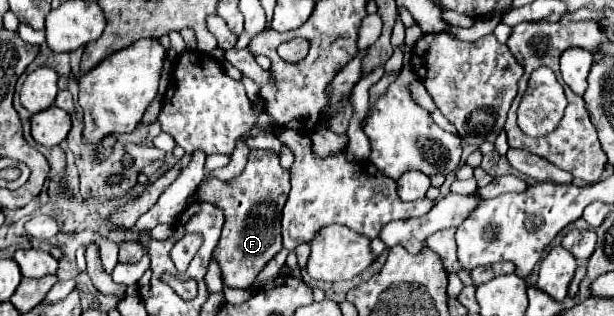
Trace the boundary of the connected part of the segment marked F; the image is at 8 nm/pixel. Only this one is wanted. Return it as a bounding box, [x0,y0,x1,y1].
[196,149,290,289]

